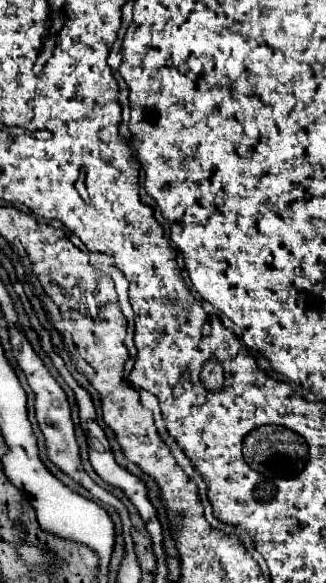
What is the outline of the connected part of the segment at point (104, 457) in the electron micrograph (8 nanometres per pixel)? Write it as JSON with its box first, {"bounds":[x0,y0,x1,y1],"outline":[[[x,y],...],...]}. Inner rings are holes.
{"bounds":[90,439,130,495],"outline":[[[106,439],[106,451],[94,451],[94,449],[90,451],[90,463],[102,481],[106,481],[112,487],[122,489],[124,495],[126,491],[130,491],[130,473],[114,461],[108,439]]]}

